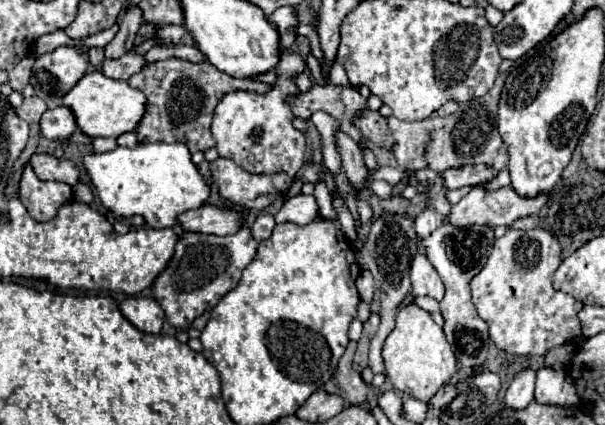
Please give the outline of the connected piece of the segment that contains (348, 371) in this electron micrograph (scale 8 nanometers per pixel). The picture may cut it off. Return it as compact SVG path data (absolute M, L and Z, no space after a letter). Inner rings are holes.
M350 342L344 356L340 358L340 364L336 368L334 378L331 378L323 388L330 394L342 396L350 404L362 404L366 400L368 384L362 380L362 376L352 368L352 356L356 352L356 342Z

